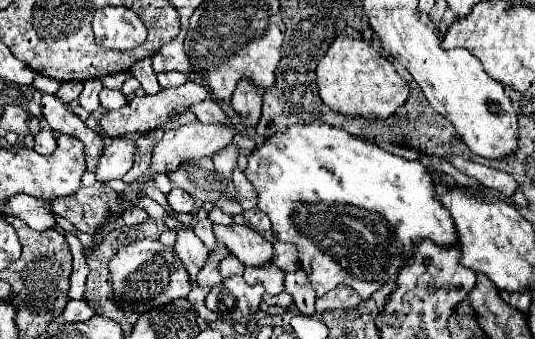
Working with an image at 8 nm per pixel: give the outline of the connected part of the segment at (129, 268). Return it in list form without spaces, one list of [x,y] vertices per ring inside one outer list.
[[[150,238],[120,246],[114,258],[108,262],[108,270],[110,270],[108,278],[112,284],[112,298],[124,312],[128,310],[138,314],[148,312],[150,308],[170,304],[172,300],[178,298],[186,298],[192,288],[188,282],[188,274],[186,270],[182,270],[182,262],[178,262],[174,250]]]

